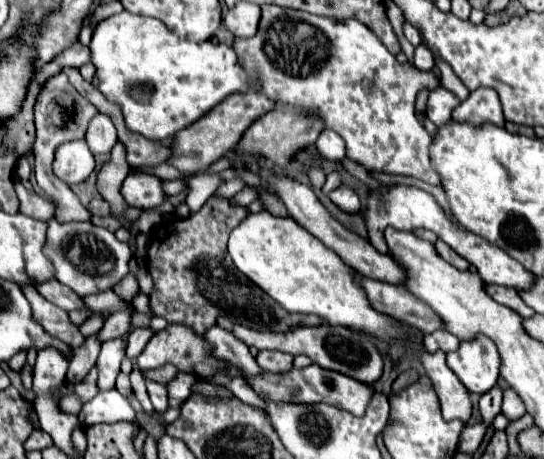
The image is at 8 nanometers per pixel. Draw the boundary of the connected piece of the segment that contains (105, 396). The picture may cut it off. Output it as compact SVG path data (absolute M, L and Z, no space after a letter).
M100 391L90 403L86 403L78 413L78 423L82 427L92 427L98 423L118 423L128 421L135 427L134 438L138 435L140 424L130 403L116 391Z

